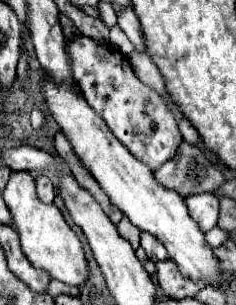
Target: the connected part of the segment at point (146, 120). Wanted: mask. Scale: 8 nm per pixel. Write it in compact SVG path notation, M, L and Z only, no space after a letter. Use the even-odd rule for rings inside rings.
M78 37L68 41L68 51L72 53L72 71L78 79L80 91L88 105L106 121L112 135L138 159L158 169L164 161L176 155L182 135L172 111L164 105L164 99L156 95L150 87L140 83L134 75L128 57L122 55L114 45L98 45L88 37Z

